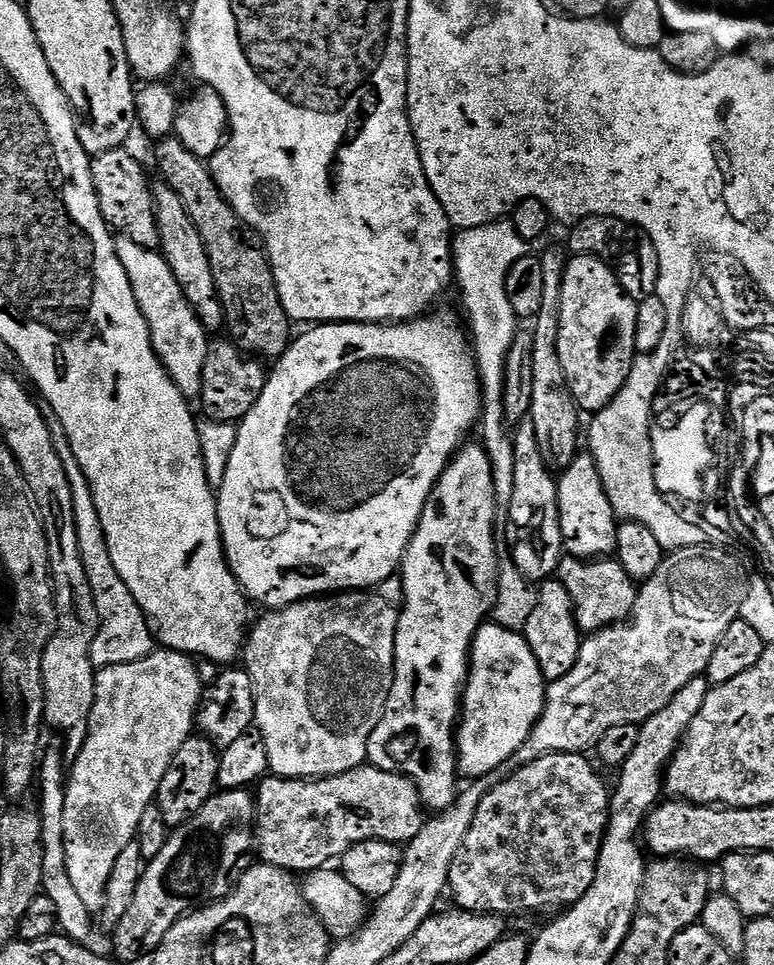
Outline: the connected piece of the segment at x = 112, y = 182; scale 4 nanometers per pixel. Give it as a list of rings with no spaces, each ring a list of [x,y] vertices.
[[[123,150],[103,152],[91,161],[92,190],[100,207],[100,217],[113,233],[121,232],[128,240],[133,240],[140,248],[155,249],[158,237],[154,227],[154,212],[148,208],[148,196],[140,185],[140,165]]]

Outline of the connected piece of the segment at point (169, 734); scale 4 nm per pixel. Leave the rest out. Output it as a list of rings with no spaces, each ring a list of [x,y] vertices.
[[[154,650],[138,662],[97,671],[86,742],[78,758],[71,761],[66,776],[63,815],[66,871],[75,893],[93,914],[99,913],[104,905],[106,882],[110,882],[110,870],[114,870],[118,854],[134,843],[142,813],[155,801],[158,786],[162,786],[162,778],[166,778],[174,754],[178,754],[180,747],[193,735],[202,703],[202,684],[200,688],[200,672],[196,664],[193,657],[185,656],[183,652]]]

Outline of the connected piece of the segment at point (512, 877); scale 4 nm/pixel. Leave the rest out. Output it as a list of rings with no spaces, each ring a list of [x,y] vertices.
[[[578,752],[551,753],[517,769],[486,794],[450,866],[448,888],[450,896],[452,892],[456,899],[457,909],[501,918],[509,918],[515,912],[564,910],[577,904],[586,890],[594,886],[600,847],[608,831],[610,788],[604,785],[603,778],[592,769],[593,761],[588,759]]]

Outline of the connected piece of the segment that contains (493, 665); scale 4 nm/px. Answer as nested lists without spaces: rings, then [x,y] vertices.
[[[486,622],[472,640],[468,665],[468,683],[464,686],[462,715],[456,729],[456,763],[465,781],[481,780],[486,774],[498,770],[522,745],[532,737],[536,724],[544,715],[546,681],[528,641],[518,632],[511,632],[495,622]]]

